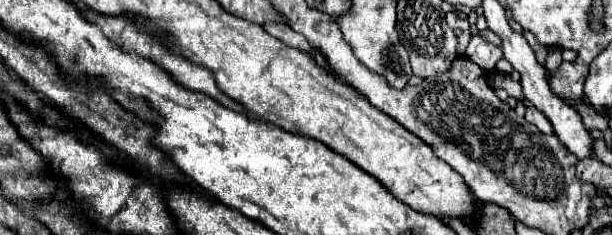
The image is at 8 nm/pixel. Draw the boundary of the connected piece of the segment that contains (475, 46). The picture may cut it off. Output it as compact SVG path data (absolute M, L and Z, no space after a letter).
M472 34L468 46L466 46L466 58L478 64L482 70L496 66L496 62L502 58L502 48L486 42L480 34Z

